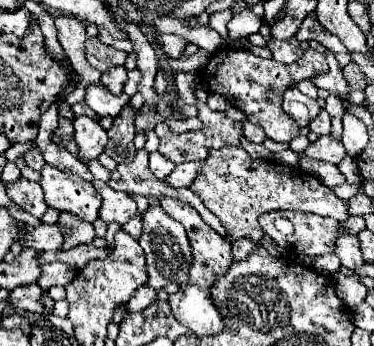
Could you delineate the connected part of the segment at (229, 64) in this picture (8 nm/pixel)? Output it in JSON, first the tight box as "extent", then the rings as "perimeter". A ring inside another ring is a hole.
{"extent":[200,46,328,142],"perimeter":[[[226,46],[210,56],[210,62],[204,66],[200,78],[204,84],[208,84],[212,94],[224,96],[230,104],[234,104],[238,110],[242,110],[246,114],[246,118],[250,116],[248,120],[252,124],[258,124],[266,132],[268,138],[272,138],[276,142],[290,142],[300,134],[300,128],[283,111],[283,94],[286,92],[286,88],[290,88],[292,84],[296,84],[304,78],[324,74],[324,72],[328,72],[328,62],[326,62],[324,54],[320,54],[312,48],[308,48],[304,52],[304,56],[300,60],[296,60],[294,64],[282,64],[276,60],[258,58],[252,52],[248,52],[246,48]]]}

